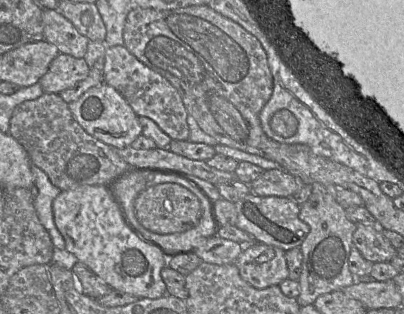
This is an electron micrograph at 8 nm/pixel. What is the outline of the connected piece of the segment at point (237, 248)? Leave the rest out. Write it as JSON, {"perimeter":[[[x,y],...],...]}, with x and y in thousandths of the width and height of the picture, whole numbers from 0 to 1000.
{"perimeter":[[[535,745],[495,774],[480,803],[502,834],[522,841],[579,841],[599,803],[597,783],[574,768],[552,761]]]}

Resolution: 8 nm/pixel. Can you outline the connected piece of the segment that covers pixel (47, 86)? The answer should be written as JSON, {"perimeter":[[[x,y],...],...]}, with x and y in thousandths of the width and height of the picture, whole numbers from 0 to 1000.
{"perimeter":[[[146,169],[97,264],[109,293],[146,299],[213,252],[223,226],[208,185]]]}

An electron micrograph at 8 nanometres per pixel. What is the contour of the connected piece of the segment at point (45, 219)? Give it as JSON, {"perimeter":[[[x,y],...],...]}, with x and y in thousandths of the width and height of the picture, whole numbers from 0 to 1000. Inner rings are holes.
{"perimeter":[[[79,519],[77,545],[84,564],[84,592],[94,602],[84,627],[84,656],[94,694],[119,736],[134,787],[161,793],[161,764],[134,707],[129,650],[134,634],[153,608],[121,570],[119,557],[94,529]]]}

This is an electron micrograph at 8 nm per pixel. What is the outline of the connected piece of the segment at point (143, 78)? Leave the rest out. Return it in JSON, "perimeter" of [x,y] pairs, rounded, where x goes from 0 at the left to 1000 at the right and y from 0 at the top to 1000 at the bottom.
{"perimeter":[[[309,143],[262,156],[255,258],[300,296],[339,369],[381,385],[431,449],[465,446],[465,360],[443,296],[406,245],[344,194]]]}

